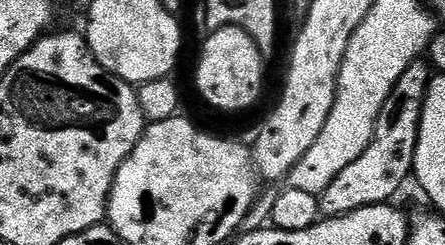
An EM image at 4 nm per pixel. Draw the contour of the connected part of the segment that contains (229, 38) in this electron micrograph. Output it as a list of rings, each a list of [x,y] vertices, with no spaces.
[[[239,27],[214,29],[208,36],[197,61],[197,89],[202,99],[211,108],[225,113],[251,108],[261,97],[261,80],[265,77],[266,62],[259,47],[255,47],[251,35]]]

